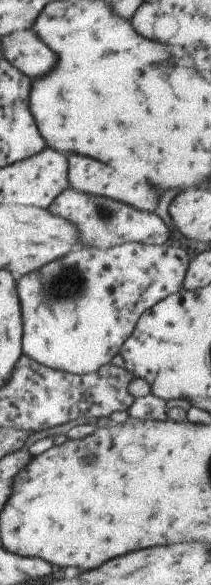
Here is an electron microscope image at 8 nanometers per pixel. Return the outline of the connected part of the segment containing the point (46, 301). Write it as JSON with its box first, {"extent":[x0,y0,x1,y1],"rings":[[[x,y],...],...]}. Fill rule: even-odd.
{"extent":[17,241,189,372],"rings":[[[175,241],[153,245],[125,242],[108,248],[74,246],[63,258],[17,281],[21,303],[21,351],[62,372],[95,372],[118,354],[140,315],[183,285],[189,259]]]}

